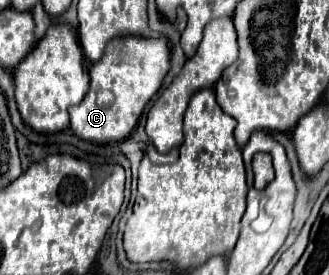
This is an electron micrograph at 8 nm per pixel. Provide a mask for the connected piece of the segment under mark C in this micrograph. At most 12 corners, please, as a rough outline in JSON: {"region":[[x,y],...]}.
{"region":[[115,38],[69,130],[125,140],[169,72],[167,38]]}

